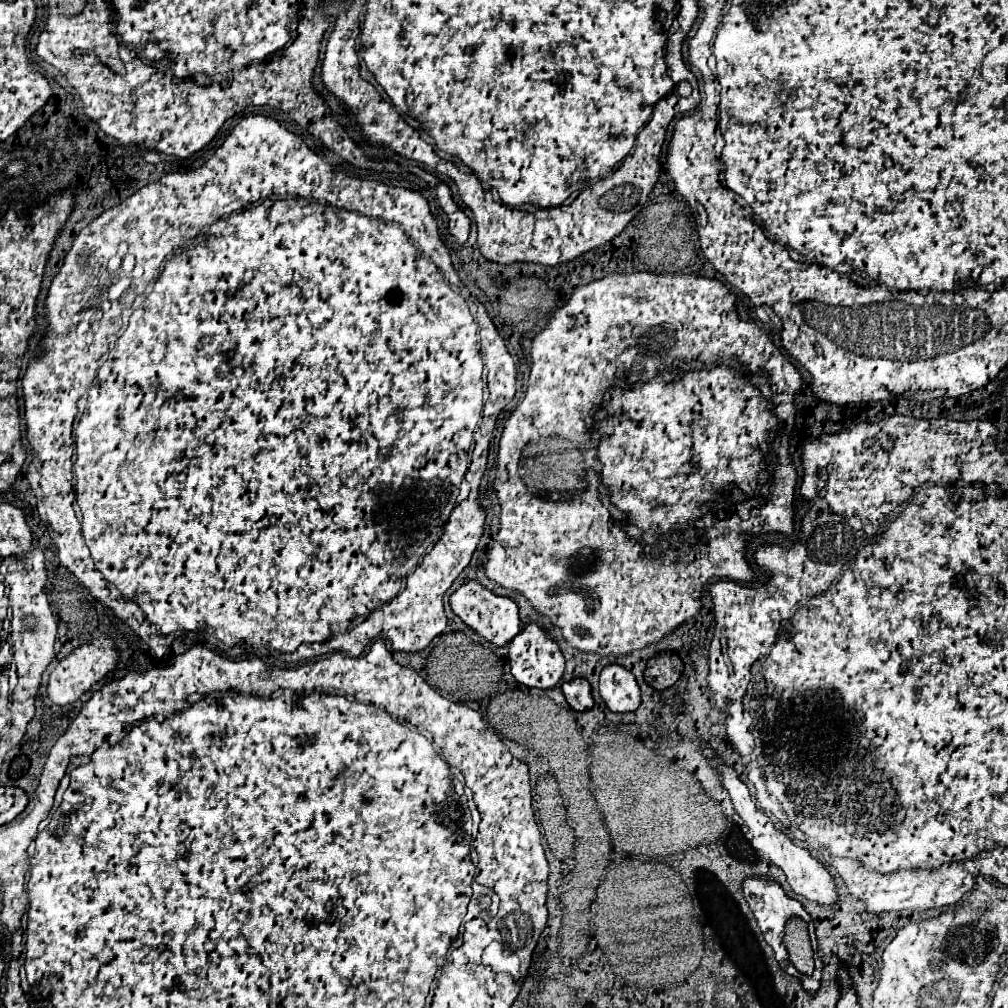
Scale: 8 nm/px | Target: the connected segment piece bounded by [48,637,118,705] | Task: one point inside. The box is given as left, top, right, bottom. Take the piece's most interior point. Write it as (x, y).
(76, 673)

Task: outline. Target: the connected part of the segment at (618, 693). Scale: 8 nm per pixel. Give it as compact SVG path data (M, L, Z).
M610 663L600 673L600 697L610 711L634 711L640 705L640 687L632 671Z

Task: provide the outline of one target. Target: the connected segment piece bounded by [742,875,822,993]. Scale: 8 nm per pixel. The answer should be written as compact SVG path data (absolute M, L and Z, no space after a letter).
M752 875L752 877L746 877L746 879L742 881L742 889L744 889L744 899L746 899L746 901L748 901L748 905L750 905L750 909L752 909L754 917L756 917L756 921L758 921L758 927L760 927L760 931L764 933L766 943L774 949L774 953L776 953L776 961L780 963L780 967L782 967L786 973L790 973L790 975L798 977L798 979L802 981L804 989L810 989L810 993L814 993L814 991L820 987L822 967L814 967L814 973L812 973L812 975L802 975L802 973L800 973L800 971L790 963L788 953L786 953L786 947L782 945L782 931L784 931L784 923L786 923L786 919L788 919L788 917L800 917L800 919L804 919L804 921L808 923L810 939L812 939L812 947L814 947L814 951L816 951L814 923L812 923L812 917L808 915L808 911L802 907L802 903L800 903L798 899L788 897L788 895L784 893L782 885L780 885L776 879L768 879L768 877L754 877L754 875Z

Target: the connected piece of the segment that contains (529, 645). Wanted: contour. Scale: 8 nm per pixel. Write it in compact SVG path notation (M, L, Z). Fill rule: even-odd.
M530 621L520 635L516 635L510 641L510 663L512 663L512 675L518 683L526 687L538 687L538 689L550 689L558 685L562 673L564 673L564 655L558 647L558 641L552 637L552 633L544 627L540 627L536 621Z

